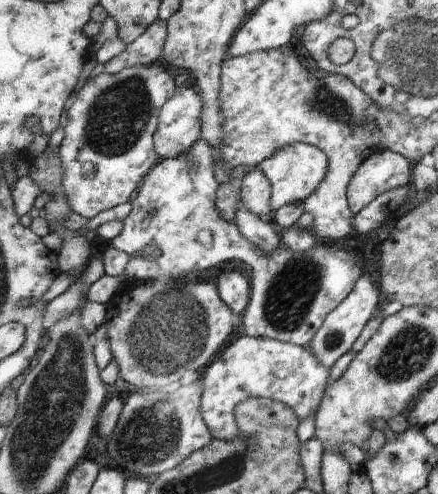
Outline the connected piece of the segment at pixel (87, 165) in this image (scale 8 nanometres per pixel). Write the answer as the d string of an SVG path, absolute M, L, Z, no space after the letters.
M153 63L125 68L115 75L109 75L108 73L99 74L92 81L87 81L83 87L77 91L77 99L67 113L67 125L65 125L64 128L64 138L58 149L62 165L62 186L71 211L83 215L83 217L90 220L101 212L133 199L143 178L148 175L151 168L159 161L159 157L154 148L153 134L156 132L158 126L160 109L176 94L176 89L176 81L173 77L165 71L161 64Z

